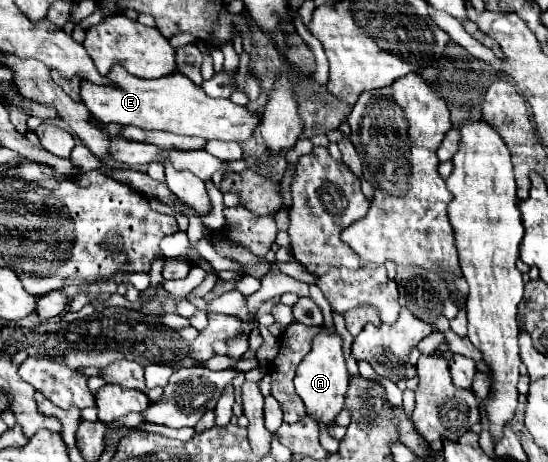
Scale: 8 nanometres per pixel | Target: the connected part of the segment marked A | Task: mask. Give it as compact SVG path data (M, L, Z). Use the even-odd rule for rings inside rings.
M321 325L319 335L313 339L311 351L305 355L305 359L297 367L297 375L295 375L297 395L303 399L307 413L315 421L323 421L325 425L333 425L335 417L343 409L347 383L349 383L349 373L347 373L347 367L345 367L343 339L337 331L331 331L329 327Z

